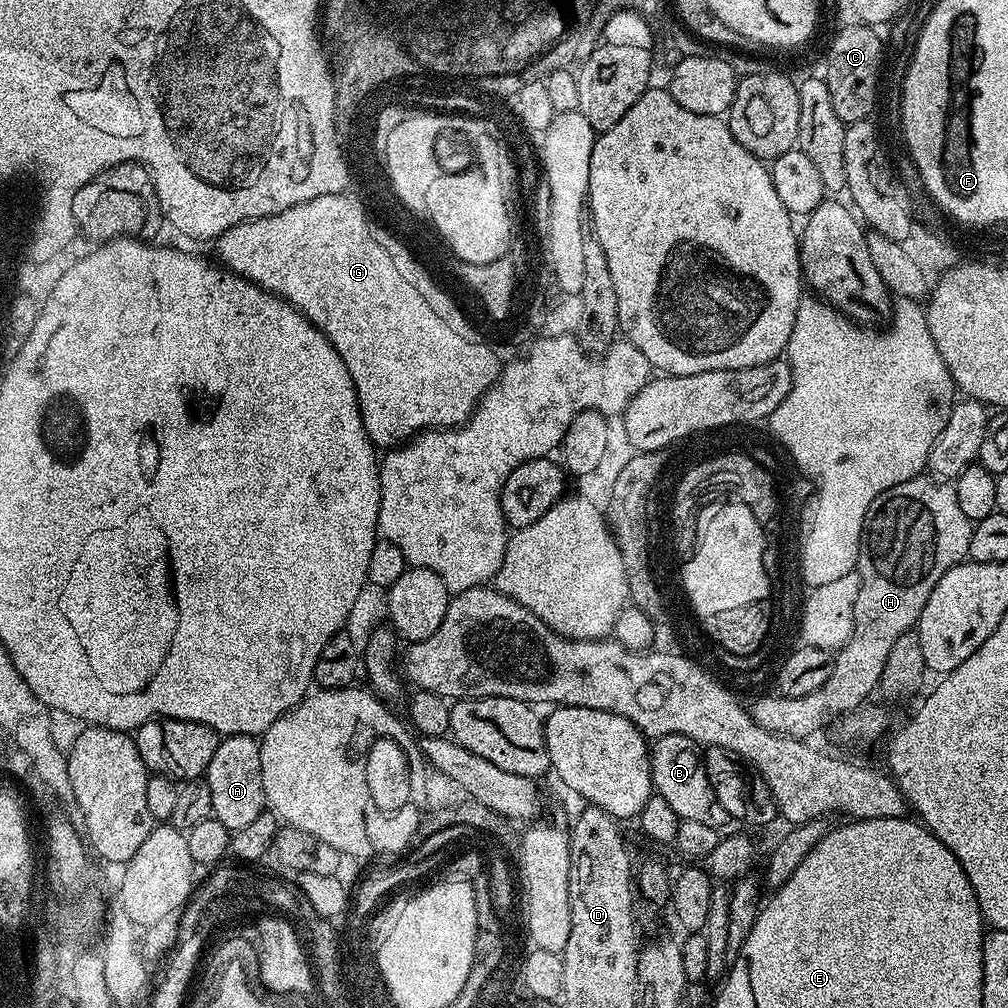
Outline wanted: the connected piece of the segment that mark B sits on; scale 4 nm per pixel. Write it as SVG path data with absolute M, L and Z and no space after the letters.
M670 734L659 737L651 745L652 757L652 787L655 795L666 798L681 820L702 822L717 830L723 829L724 823L729 823L728 811L718 802L714 790L710 786L710 778L704 769L704 757L701 745L695 744L682 734Z

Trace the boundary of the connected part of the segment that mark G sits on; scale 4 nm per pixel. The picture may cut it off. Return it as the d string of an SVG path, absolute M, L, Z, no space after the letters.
M346 194L324 195L323 199L305 204L304 207L290 206L290 210L282 210L266 218L247 220L226 230L215 241L214 247L223 267L285 300L334 345L346 370L350 370L360 403L360 417L366 426L366 434L377 449L388 450L399 446L425 430L459 428L476 411L474 402L470 404L470 398L464 398L464 408L472 412L466 412L459 424L456 418L456 394L440 394L438 360L444 360L446 354L456 356L454 344L448 346L446 342L448 336L452 338L452 334L448 334L448 328L425 307L420 296L400 279L388 255L373 243L356 198L349 199Z

